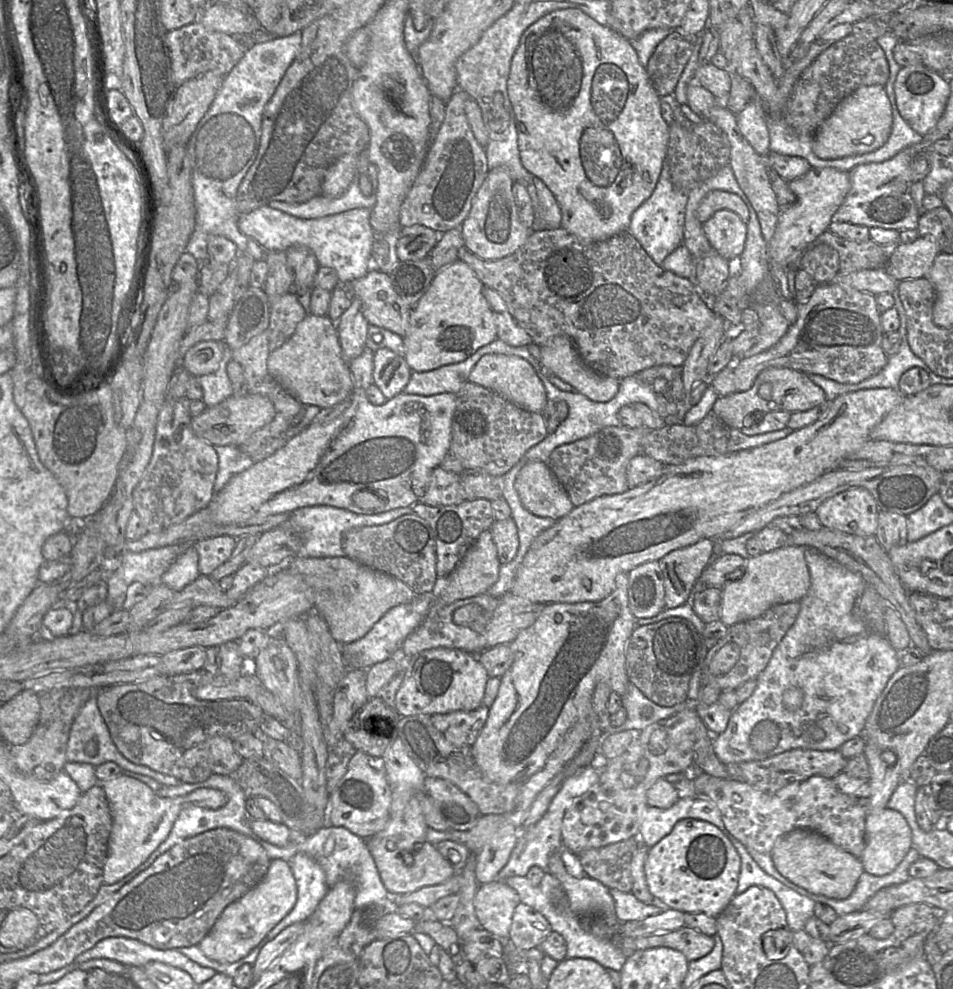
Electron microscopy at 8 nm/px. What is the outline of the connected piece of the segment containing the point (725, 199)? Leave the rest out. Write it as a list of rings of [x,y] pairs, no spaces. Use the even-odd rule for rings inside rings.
[[[713,190],[705,196],[697,210],[697,217],[704,223],[715,212],[723,209],[735,212],[746,224],[748,223],[749,209],[745,202],[738,195],[722,190]]]

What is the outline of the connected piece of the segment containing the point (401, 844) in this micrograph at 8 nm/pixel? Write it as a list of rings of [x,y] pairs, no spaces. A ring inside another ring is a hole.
[[[411,836],[370,837],[366,845],[375,860],[380,877],[391,895],[400,895],[419,890],[425,886],[441,884],[457,873],[427,839],[419,850],[415,850],[416,840]]]

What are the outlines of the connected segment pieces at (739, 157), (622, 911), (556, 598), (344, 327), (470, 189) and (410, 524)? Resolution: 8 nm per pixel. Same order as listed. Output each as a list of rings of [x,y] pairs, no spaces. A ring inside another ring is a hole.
[[[717,105],[711,109],[710,121],[722,131],[730,144],[731,152],[729,165],[733,170],[739,186],[756,210],[761,224],[763,238],[767,243],[767,246],[769,246],[776,230],[781,208],[778,204],[776,194],[771,186],[769,168],[767,167],[765,159],[759,156],[743,137],[737,126],[736,114],[732,113],[724,105]]]
[[[609,889],[613,897],[616,915],[619,922],[643,920],[664,911],[664,907],[654,904],[646,904],[639,901],[632,892],[621,892],[617,889]]]
[[[892,388],[862,389],[842,394],[831,401],[828,411],[822,418],[808,426],[794,430],[783,439],[763,444],[758,447],[730,452],[719,456],[701,456],[690,458],[681,464],[669,464],[665,466],[661,476],[652,481],[629,488],[623,493],[603,495],[578,507],[573,507],[566,516],[558,519],[553,526],[543,531],[534,539],[517,570],[513,586],[509,593],[524,598],[532,603],[548,604],[555,602],[576,603],[584,601],[600,601],[606,598],[614,590],[614,581],[617,574],[621,572],[629,573],[633,568],[647,561],[660,560],[667,553],[693,544],[702,538],[715,539],[721,537],[745,518],[751,511],[773,499],[776,499],[781,494],[814,481],[826,472],[838,469],[840,461],[858,450],[867,440],[869,440],[870,432],[873,428],[879,424],[894,407],[901,403],[905,396],[906,395],[904,395],[899,389]]]
[[[351,297],[349,307],[335,322],[343,357],[349,362],[363,352],[366,347],[368,321],[361,310],[358,298]]]
[[[457,88],[445,102],[443,121],[428,148],[424,164],[400,207],[400,229],[421,224],[443,233],[460,227],[468,215],[473,199],[488,173],[486,151],[474,137],[465,114],[465,102],[468,97],[465,91]]]
[[[414,512],[383,525],[349,530],[342,538],[342,549],[345,557],[401,580],[417,594],[431,592],[436,582],[432,532],[428,523]]]

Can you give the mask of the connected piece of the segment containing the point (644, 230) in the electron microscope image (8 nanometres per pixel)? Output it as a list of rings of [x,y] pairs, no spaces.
[[[664,160],[660,177],[652,195],[632,214],[629,231],[642,248],[660,265],[684,240],[684,219],[689,192],[678,189],[672,182],[670,170]]]

